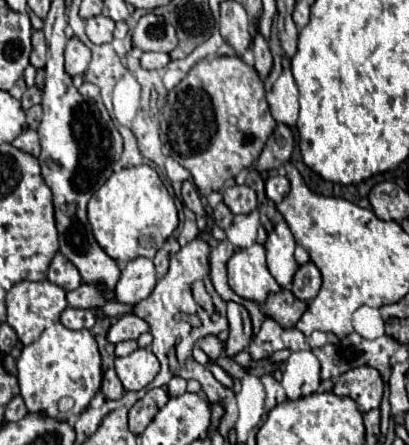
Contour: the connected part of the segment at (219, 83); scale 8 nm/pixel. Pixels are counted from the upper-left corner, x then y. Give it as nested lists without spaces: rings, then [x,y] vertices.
[[[215,56],[197,62],[177,84],[177,102],[169,118],[171,156],[191,172],[201,194],[221,190],[225,180],[251,168],[269,134],[275,130],[263,80],[237,56]]]

